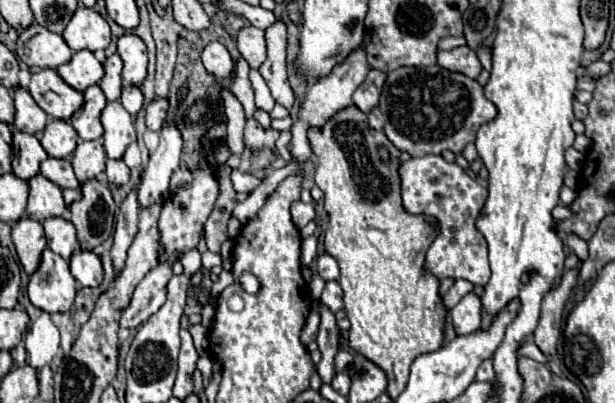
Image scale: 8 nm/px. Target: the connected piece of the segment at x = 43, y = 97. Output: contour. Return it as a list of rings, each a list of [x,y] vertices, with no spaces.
[[[39,69],[31,75],[29,91],[37,105],[53,119],[69,119],[79,105],[83,105],[83,93],[67,85],[55,69]]]

